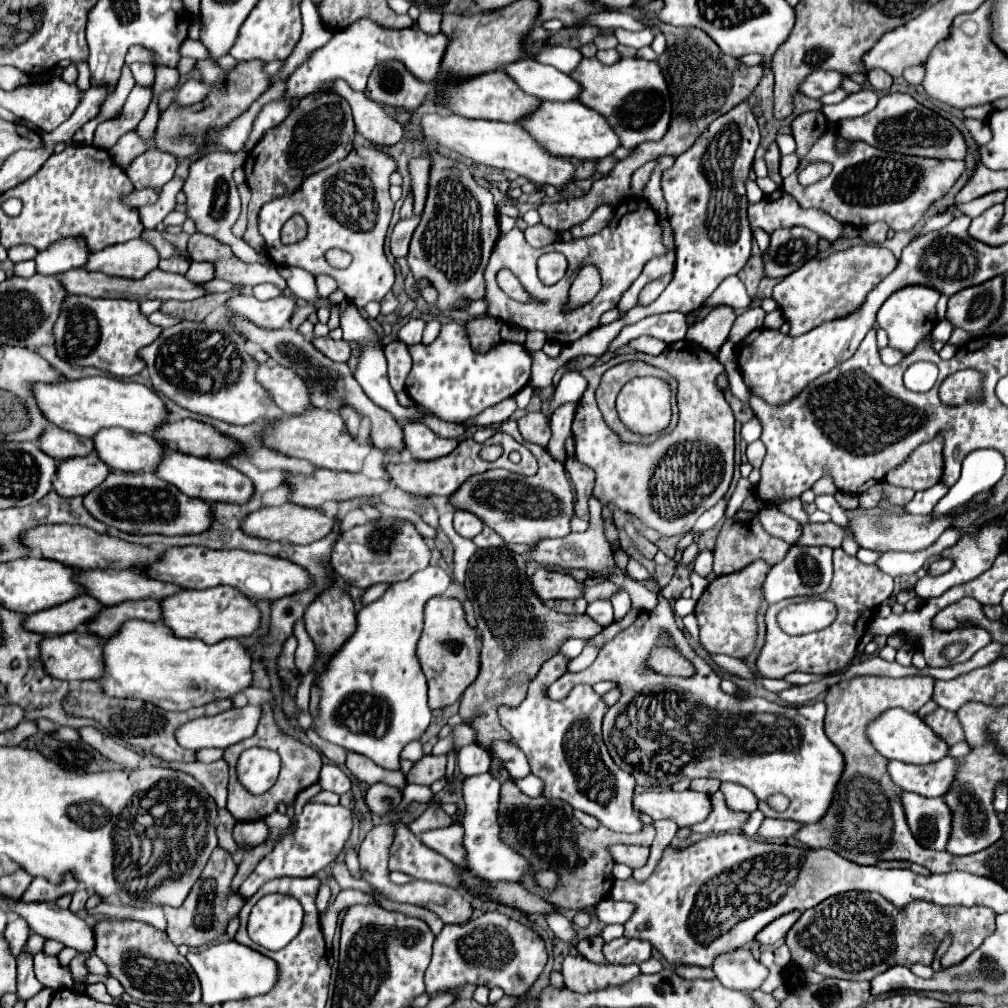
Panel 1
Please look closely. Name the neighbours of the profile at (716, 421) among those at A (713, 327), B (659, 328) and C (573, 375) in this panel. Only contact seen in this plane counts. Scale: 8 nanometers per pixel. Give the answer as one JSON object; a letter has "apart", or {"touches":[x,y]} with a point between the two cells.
{"A":{"touches":[701,346]},"B":{"touches":[676,341]},"C":{"touches":[586,386]}}

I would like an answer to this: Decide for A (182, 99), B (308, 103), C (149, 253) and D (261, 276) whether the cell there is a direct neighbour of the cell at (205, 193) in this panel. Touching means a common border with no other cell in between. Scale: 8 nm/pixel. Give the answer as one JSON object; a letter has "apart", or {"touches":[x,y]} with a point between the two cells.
{"A":"apart","B":{"touches":[251,246]},"C":"apart","D":{"touches":[231,249]}}

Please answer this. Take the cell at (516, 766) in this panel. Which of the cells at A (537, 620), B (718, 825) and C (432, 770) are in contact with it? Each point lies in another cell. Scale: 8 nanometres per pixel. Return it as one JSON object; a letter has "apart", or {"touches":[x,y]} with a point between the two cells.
{"A":{"touches":[494,749]},"B":"apart","C":"apart"}

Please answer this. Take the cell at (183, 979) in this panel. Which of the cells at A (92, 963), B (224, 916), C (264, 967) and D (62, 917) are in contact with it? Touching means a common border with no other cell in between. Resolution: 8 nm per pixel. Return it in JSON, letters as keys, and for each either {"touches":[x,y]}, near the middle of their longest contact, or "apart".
{"A":{"touches":[102,961]},"B":{"touches":[170,939]},"C":{"touches":[197,976]},"D":{"touches":[95,939]}}

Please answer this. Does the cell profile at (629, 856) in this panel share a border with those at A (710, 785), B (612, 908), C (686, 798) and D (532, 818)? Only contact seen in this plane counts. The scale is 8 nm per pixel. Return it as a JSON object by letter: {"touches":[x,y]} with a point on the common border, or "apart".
{"A":"apart","B":"apart","C":"apart","D":{"touches":[625,845]}}

